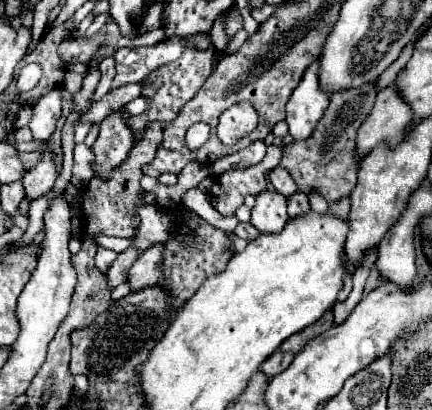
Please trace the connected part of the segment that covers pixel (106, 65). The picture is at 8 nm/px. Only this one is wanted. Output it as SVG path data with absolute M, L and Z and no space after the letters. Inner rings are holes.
M114 56L105 58L99 65L101 71L101 78L98 87L93 95L93 102L101 99L111 89L112 79L116 75L116 63Z

